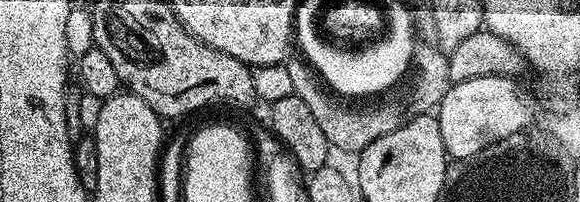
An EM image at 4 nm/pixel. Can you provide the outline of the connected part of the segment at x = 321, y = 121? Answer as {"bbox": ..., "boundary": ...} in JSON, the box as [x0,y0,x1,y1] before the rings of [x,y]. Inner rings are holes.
{"bbox":[286,42,453,156],"boundary":[[[419,42],[414,54],[411,55],[409,67],[409,78],[412,78],[412,82],[411,95],[408,96],[407,102],[411,105],[411,111],[407,111],[407,106],[403,102],[383,102],[380,106],[359,106],[363,104],[352,104],[350,101],[340,100],[334,93],[329,92],[328,87],[310,65],[302,57],[295,57],[286,63],[289,76],[293,80],[293,94],[301,96],[301,100],[309,104],[309,109],[313,111],[313,117],[317,119],[321,132],[325,132],[325,140],[328,144],[352,156],[362,154],[365,148],[369,148],[369,144],[373,144],[373,140],[381,136],[389,136],[389,132],[397,132],[397,128],[405,125],[413,115],[432,113],[439,107],[445,92],[453,84],[449,76],[448,55],[438,46]]]}

